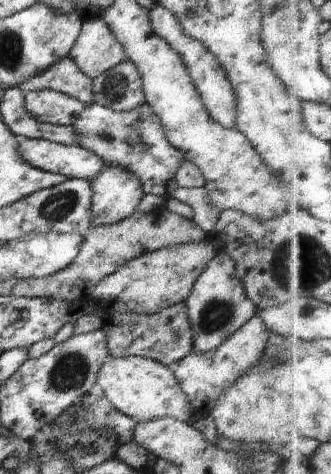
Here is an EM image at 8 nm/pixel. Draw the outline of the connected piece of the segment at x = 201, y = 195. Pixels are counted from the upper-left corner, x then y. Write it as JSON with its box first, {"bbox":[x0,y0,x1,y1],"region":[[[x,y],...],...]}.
{"bbox":[168,186,219,236],"region":[[[178,186],[169,192],[168,197],[178,199],[181,203],[189,206],[186,215],[198,225],[198,228],[200,228],[206,236],[211,232],[212,228],[214,228],[215,222],[219,217],[219,212],[210,202],[203,186],[194,187],[193,189],[183,189]]]}

